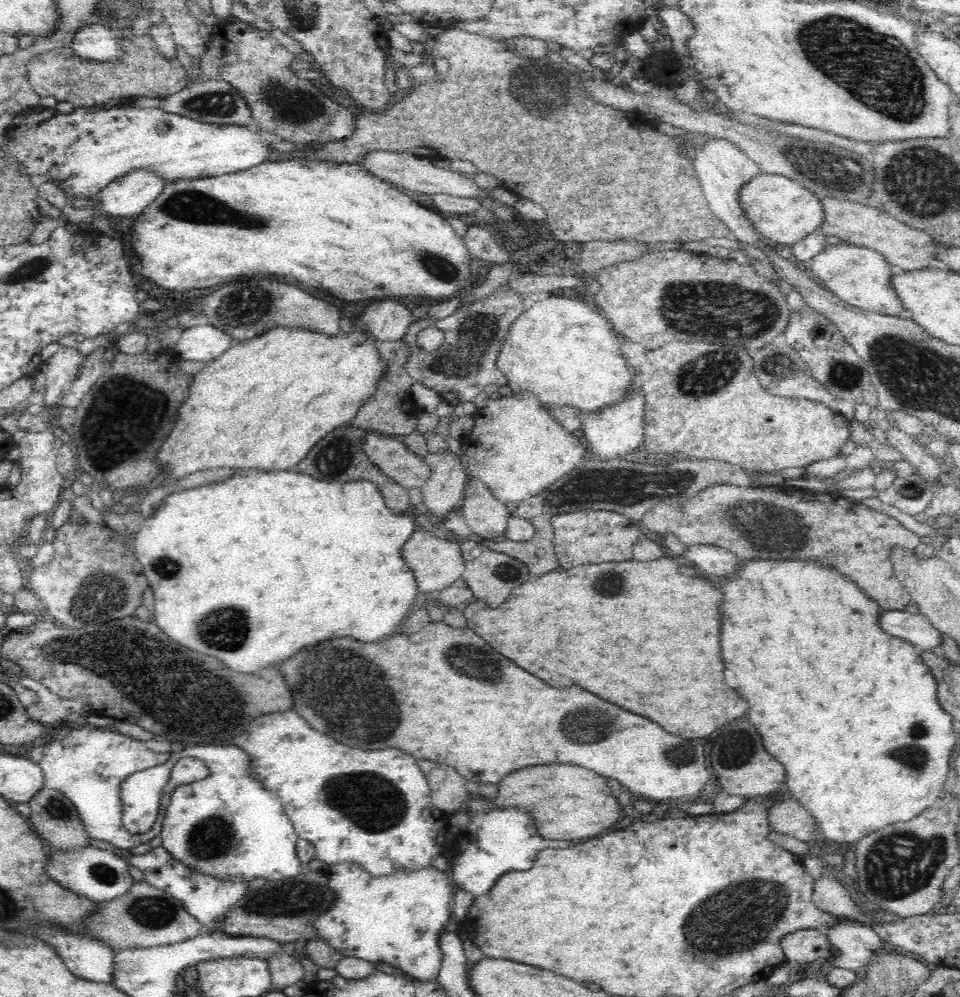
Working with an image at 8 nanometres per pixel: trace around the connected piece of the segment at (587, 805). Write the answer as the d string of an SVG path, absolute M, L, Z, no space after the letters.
M568 764L530 766L520 772L512 772L500 782L500 794L494 804L532 808L542 836L552 840L594 838L628 816L602 776Z

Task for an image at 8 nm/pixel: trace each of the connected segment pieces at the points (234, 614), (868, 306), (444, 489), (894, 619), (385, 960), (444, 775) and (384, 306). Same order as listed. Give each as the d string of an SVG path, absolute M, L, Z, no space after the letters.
M236 468L226 480L190 488L167 496L151 517L138 521L139 530L135 536L136 559L142 563L154 592L153 621L176 642L202 654L210 654L222 660L228 668L236 672L254 672L258 668L270 666L272 662L292 656L300 648L314 644L318 640L328 640L334 636L354 636L362 642L376 642L384 636L394 634L402 626L418 595L418 581L414 571L408 567L402 550L414 532L415 515L395 513L386 505L378 485L368 479L348 482L322 482L308 474L298 474L290 470L260 470L260 468Z
M844 241L829 245L822 254L818 254L805 265L807 270L841 301L886 316L908 316L904 301L898 297L898 291L894 287L893 265L881 252Z
M446 450L429 452L425 460L433 472L432 478L421 487L423 502L435 516L446 516L459 506L469 479L464 459Z
M886 611L882 614L881 624L886 632L917 644L922 650L932 650L942 644L943 632L934 627L922 613Z
M348 861L341 862L338 864L330 865L330 873L328 874L328 886L332 888L334 892L334 900L323 909L318 916L315 916L307 926L317 935L319 940L322 940L328 944L328 947L333 948L334 951L338 952L343 957L354 957L365 960L370 964L394 972L405 975L414 980L436 980L439 975L439 970L443 966L443 956L441 951L441 936L448 928L453 927L453 916L451 914L451 906L454 904L454 886L448 880L447 871L438 870L433 865L428 868L420 868L418 870L398 870L398 872L392 872L388 876L373 876L366 868L360 863Z
M420 760L418 764L422 766L422 772L429 782L432 803L436 809L451 816L457 813L463 803L468 803L472 795L467 791L466 780L454 768L430 760Z
M386 298L364 308L360 326L371 330L378 342L402 341L414 319L412 312L398 300Z

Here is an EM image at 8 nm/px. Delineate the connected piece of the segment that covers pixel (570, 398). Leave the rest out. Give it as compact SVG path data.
M568 292L537 300L518 315L506 332L496 367L505 374L507 385L514 393L532 392L542 403L577 406L586 415L622 400L631 383L631 371L626 368L618 336L610 322L596 306L581 302Z

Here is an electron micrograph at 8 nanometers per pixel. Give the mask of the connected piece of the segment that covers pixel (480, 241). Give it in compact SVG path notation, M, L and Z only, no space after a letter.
M470 225L464 236L464 245L473 258L493 261L496 264L506 264L512 259L513 250L506 245L500 245L486 228Z

